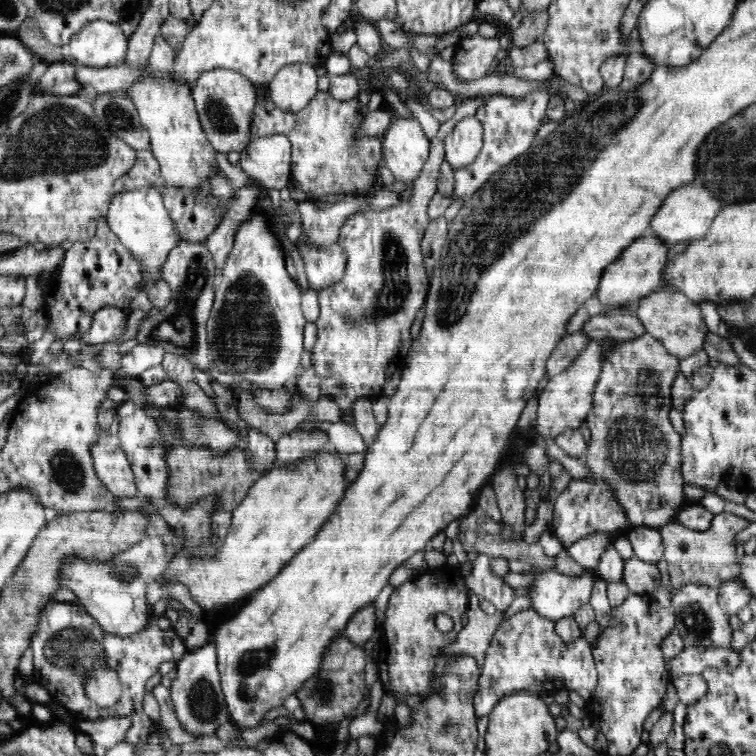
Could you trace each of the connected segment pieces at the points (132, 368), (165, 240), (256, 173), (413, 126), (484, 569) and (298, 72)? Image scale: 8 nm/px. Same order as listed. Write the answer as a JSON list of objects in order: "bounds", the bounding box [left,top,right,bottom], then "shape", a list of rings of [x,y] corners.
[{"bounds":[119,342,164,376],"shape":[[[140,342],[121,358],[119,370],[123,376],[139,376],[144,370],[161,364],[164,353],[163,347],[155,343]]]},{"bounds":[104,187,181,290],"shape":[[[147,187],[117,192],[109,199],[104,216],[112,232],[139,262],[142,289],[147,290],[161,279],[162,264],[166,262],[170,250],[181,242],[177,240],[176,232],[173,232],[172,220],[169,220],[168,209],[165,208],[160,193]]]},{"bounds":[240,134,291,191],"shape":[[[285,134],[251,139],[240,151],[240,168],[266,190],[280,191],[291,179],[290,141]]]},{"bounds":[382,115,431,187],"shape":[[[395,115],[382,135],[382,154],[385,164],[402,187],[417,180],[429,157],[430,145],[431,141],[416,118]]]},{"bounds":[464,553,516,612],"shape":[[[478,553],[478,558],[472,562],[473,570],[464,578],[465,584],[470,593],[482,600],[490,601],[496,606],[497,611],[505,612],[516,598],[514,588],[508,586],[502,576],[492,572],[490,560],[486,554]]]},{"bounds":[267,64,319,113],"shape":[[[301,64],[284,66],[267,84],[270,99],[283,112],[296,113],[303,110],[319,91],[316,69]]]}]

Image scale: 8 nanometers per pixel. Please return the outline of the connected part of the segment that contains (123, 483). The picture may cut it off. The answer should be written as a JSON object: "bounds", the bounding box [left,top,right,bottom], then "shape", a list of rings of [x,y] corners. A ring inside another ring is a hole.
{"bounds":[92,430,138,498],"shape":[[[104,430],[98,444],[92,445],[92,460],[100,482],[120,498],[138,497],[130,461],[120,446],[120,439]]]}

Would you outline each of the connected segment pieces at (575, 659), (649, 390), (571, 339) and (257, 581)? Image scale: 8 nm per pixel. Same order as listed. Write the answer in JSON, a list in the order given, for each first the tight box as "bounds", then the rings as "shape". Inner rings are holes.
[{"bounds":[474,609,598,736],"shape":[[[526,609],[512,614],[496,629],[488,647],[485,664],[480,672],[478,688],[474,694],[474,716],[480,736],[486,734],[487,714],[502,698],[516,692],[557,692],[562,689],[576,691],[585,700],[594,694],[598,673],[592,655],[591,643],[584,637],[564,642],[554,628],[556,620],[548,620],[535,610]]]},{"bounds":[585,333,689,530],"shape":[[[650,333],[640,335],[640,338],[636,340],[627,341],[616,346],[614,352],[608,352],[608,360],[602,368],[602,374],[599,376],[598,384],[595,386],[593,394],[593,405],[590,412],[587,414],[585,421],[588,424],[588,428],[591,432],[591,440],[587,448],[587,466],[590,470],[595,471],[596,475],[604,474],[608,478],[621,503],[623,510],[626,510],[628,516],[635,522],[636,527],[649,527],[652,529],[659,530],[662,526],[669,524],[674,521],[677,510],[684,504],[688,503],[689,500],[684,496],[684,477],[681,476],[680,464],[681,464],[681,450],[680,450],[680,434],[676,433],[674,426],[670,421],[670,410],[672,410],[673,402],[671,397],[671,388],[676,376],[679,372],[680,358],[678,355],[672,354],[670,351],[664,348],[664,345],[656,340]]]},{"bounds":[546,329,592,378],"shape":[[[584,329],[574,333],[566,334],[552,351],[550,358],[547,360],[546,371],[549,378],[556,376],[559,372],[572,366],[572,362],[585,348],[585,344],[592,339],[586,335]]]},{"bounds":[158,446,350,613],"shape":[[[322,446],[304,459],[262,474],[252,484],[242,504],[232,509],[230,530],[214,558],[194,558],[180,550],[165,566],[158,584],[182,583],[204,613],[219,613],[250,599],[312,542],[346,497],[350,482],[344,481],[344,458],[340,455],[338,447]]]}]

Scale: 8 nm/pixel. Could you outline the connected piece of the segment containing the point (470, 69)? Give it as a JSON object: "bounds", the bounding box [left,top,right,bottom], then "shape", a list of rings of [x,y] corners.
{"bounds":[452,33,500,83],"shape":[[[475,33],[470,38],[462,38],[455,46],[452,71],[456,81],[468,83],[489,76],[496,66],[496,54],[500,48],[499,37],[483,38]]]}

